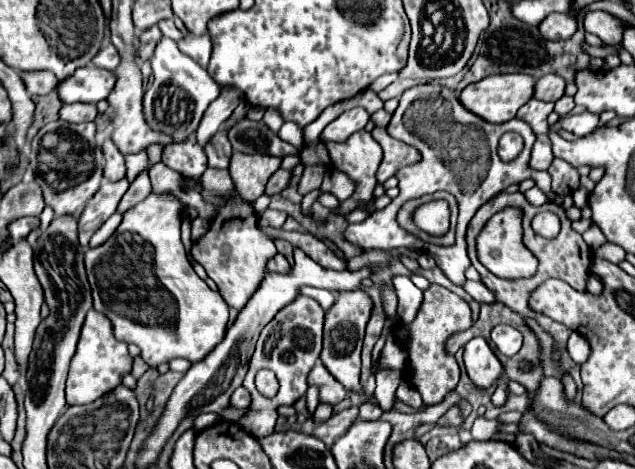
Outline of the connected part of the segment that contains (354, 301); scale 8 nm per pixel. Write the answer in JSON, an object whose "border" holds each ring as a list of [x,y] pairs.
{"border":[[[340,292],[334,306],[326,312],[324,322],[324,346],[320,352],[320,360],[326,366],[326,370],[350,392],[362,394],[360,384],[360,350],[362,350],[362,338],[364,328],[372,312],[372,300],[366,292]]]}

